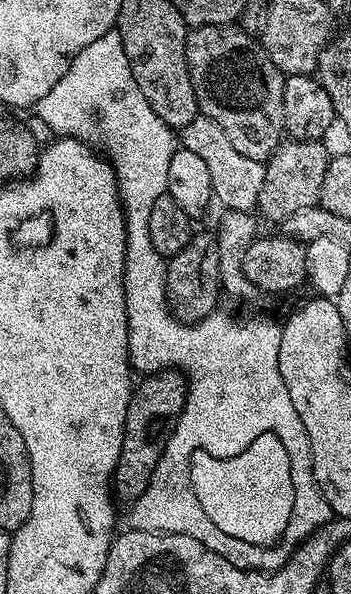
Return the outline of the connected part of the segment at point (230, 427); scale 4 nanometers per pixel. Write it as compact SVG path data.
M116 29L108 30L103 36L99 36L99 40L95 40L95 44L87 44L87 48L83 48L83 52L79 52L75 56L75 60L71 60L71 68L67 68L67 72L63 72L63 80L59 80L59 84L55 84L55 88L51 88L51 92L47 92L47 96L43 96L43 100L35 103L31 110L32 113L37 113L38 120L47 129L54 130L54 135L62 138L78 138L79 141L96 148L113 163L113 171L117 177L117 190L121 193L121 205L125 207L125 227L127 228L127 244L125 245L125 307L127 308L127 324L129 325L129 362L133 364L141 362L143 367L149 367L146 369L149 374L158 374L160 370L170 369L173 363L171 362L172 358L173 361L178 362L178 364L175 364L182 371L188 372L187 370L190 370L193 373L193 380L191 376L191 381L187 386L185 405L181 407L179 415L175 420L173 435L170 435L165 442L165 451L157 464L155 472L151 476L148 488L128 507L128 525L135 530L191 536L203 543L209 550L220 550L227 558L232 558L233 562L237 562L237 565L262 566L263 564L265 566L273 566L274 563L281 562L285 550L281 550L281 554L265 554L265 550L261 550L261 554L257 554L257 550L253 550L253 546L245 546L245 542L233 542L233 538L225 538L225 534L221 534L221 530L217 530L217 525L209 522L209 518L205 518L205 514L201 514L201 509L197 506L197 498L193 498L193 490L189 490L189 450L193 450L193 446L197 446L197 442L201 442L201 438L213 438L213 434L245 434L245 430L277 430L277 434L281 434L281 438L285 438L285 442L289 442L289 454L293 454L293 466L297 466L297 506L315 506L317 508L317 506L327 505L327 500L317 486L317 481L313 475L311 444L309 443L307 432L303 428L303 420L299 420L299 412L295 412L295 404L291 404L291 396L287 393L287 384L283 384L283 376L279 376L281 326L273 322L240 322L239 319L232 318L229 314L221 314L222 312L209 314L198 322L181 322L178 318L173 317L169 309L169 293L165 287L165 267L167 260L162 254L155 252L155 244L151 244L151 224L149 223L149 217L151 216L151 208L155 208L155 200L159 200L159 196L166 194L169 189L169 185L167 184L167 168L171 168L171 156L175 149L175 130L174 127L163 124L163 120L159 120L159 116L155 116L151 104L147 104L147 96L143 96L143 92L131 72L131 64L127 60L127 52L123 48L123 40L117 35Z

